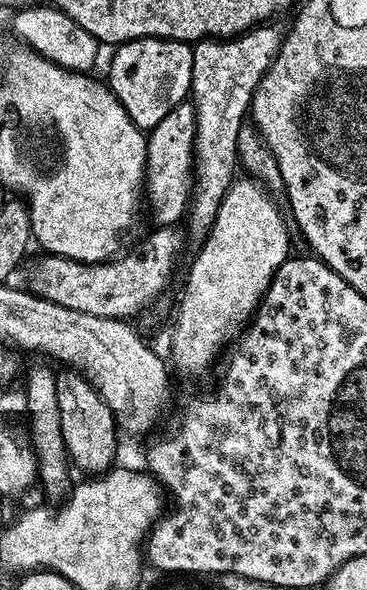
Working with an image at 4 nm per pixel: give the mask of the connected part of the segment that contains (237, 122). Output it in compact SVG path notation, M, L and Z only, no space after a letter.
M256 27L235 39L205 39L192 50L192 91L191 100L196 106L196 143L194 146L194 188L190 196L190 208L186 213L187 232L199 239L207 238L224 196L238 172L238 139L245 128L244 120L250 117L250 110L256 91L264 82L264 76L272 68L282 44L281 34L268 27Z

